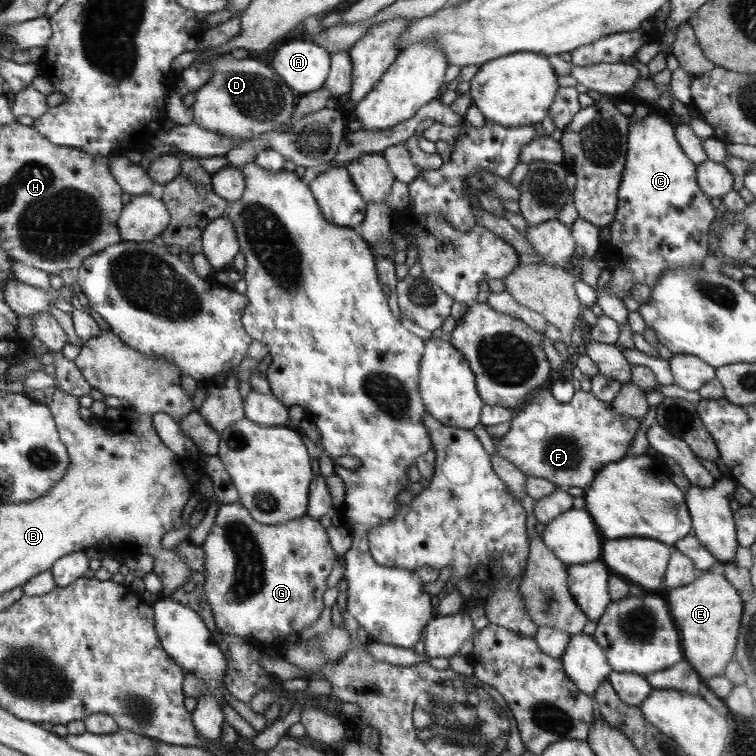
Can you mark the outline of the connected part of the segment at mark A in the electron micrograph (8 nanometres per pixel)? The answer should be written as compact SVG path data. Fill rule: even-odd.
M288 41L277 48L269 64L281 81L299 96L324 87L329 72L329 52L312 41Z

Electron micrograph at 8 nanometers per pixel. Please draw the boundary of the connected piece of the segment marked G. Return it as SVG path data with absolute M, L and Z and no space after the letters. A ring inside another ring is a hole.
M234 502L233 504L220 504L216 510L210 530L202 542L201 548L204 552L205 586L203 587L203 592L205 592L208 604L212 608L212 614L215 617L215 624L217 624L217 630L219 630L219 632L239 636L249 643L255 640L255 642L269 644L269 642L273 642L273 640L277 640L277 638L285 638L285 636L291 634L291 632L309 628L309 626L319 618L319 613L324 607L322 594L327 588L325 580L336 564L337 558L333 552L333 548L331 548L331 544L329 544L329 538L327 538L327 534L325 534L325 529L319 523L319 520L309 516L300 516L299 518L291 519L284 523L266 525L253 520L248 510L239 505L238 502Z

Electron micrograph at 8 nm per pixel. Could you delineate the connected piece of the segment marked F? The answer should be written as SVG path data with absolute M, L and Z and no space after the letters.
M541 388L525 406L521 407L518 414L508 424L508 432L494 444L496 456L503 457L511 462L525 476L545 478L562 492L579 489L585 490L592 484L597 472L610 463L617 463L627 457L626 453L631 448L639 422L625 416L621 421L619 413L610 403L602 401L590 392L575 391L568 402L559 402L552 394L553 391Z

